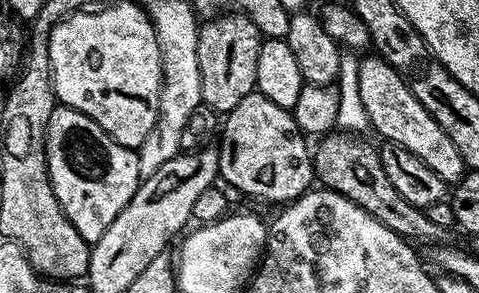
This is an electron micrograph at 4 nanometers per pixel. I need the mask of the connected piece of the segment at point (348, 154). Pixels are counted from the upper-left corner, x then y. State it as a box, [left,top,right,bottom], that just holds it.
[312,132,451,244]

